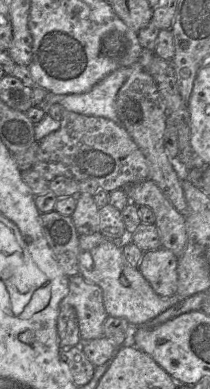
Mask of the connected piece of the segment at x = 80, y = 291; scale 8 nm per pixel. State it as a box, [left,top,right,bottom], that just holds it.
[60,274,108,342]

